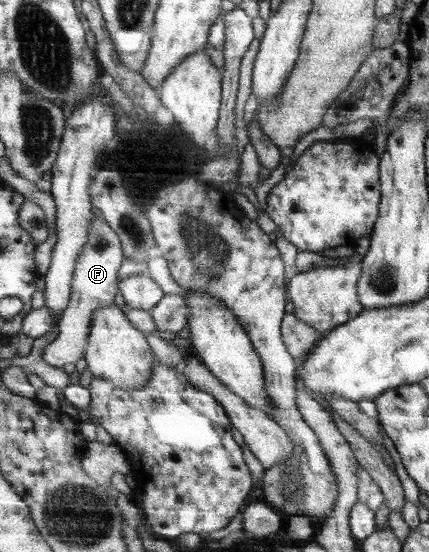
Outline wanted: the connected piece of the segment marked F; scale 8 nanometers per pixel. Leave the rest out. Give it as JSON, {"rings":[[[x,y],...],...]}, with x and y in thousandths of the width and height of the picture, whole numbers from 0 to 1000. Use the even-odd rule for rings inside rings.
{"rings":[[[224,397],[207,420],[205,442],[186,458],[175,489],[166,551],[138,580],[138,598],[126,620],[107,627],[98,649],[117,663],[149,670],[156,659],[182,659],[203,645],[203,627],[212,616],[217,572],[235,554],[266,551],[275,536],[280,482],[289,464],[287,438],[277,424],[240,397]]]}

